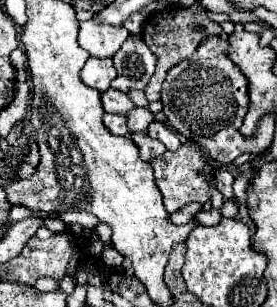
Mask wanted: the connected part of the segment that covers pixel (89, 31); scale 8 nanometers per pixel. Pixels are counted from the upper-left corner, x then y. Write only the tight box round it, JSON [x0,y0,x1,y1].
[79,20,129,58]

